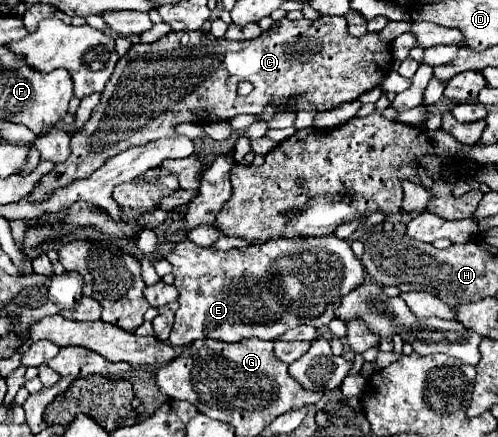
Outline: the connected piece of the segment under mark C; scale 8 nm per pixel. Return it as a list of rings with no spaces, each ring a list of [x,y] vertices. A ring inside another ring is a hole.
[[[284,17],[278,23],[274,23],[269,31],[261,33],[261,37],[257,37],[257,39],[253,39],[253,41],[225,41],[225,39],[215,39],[215,37],[209,35],[209,33],[197,31],[197,33],[169,33],[169,35],[165,35],[163,39],[159,39],[159,41],[155,41],[155,43],[149,43],[149,45],[137,43],[137,45],[133,45],[133,47],[127,51],[125,57],[119,59],[119,63],[117,63],[117,67],[115,67],[111,79],[107,81],[107,85],[105,85],[105,89],[103,89],[103,93],[101,93],[101,101],[99,101],[97,107],[93,109],[89,121],[71,137],[71,155],[69,155],[69,161],[55,165],[55,169],[53,169],[51,173],[43,175],[41,181],[39,181],[39,183],[35,185],[35,189],[33,189],[33,197],[35,197],[35,201],[43,201],[43,199],[47,197],[49,191],[59,189],[59,187],[65,187],[65,185],[71,185],[71,183],[77,181],[77,179],[89,177],[89,175],[91,175],[93,171],[97,171],[109,157],[113,157],[113,155],[117,155],[117,153],[121,153],[121,151],[127,151],[129,147],[145,145],[145,143],[149,143],[149,141],[161,139],[161,137],[173,137],[173,135],[175,135],[175,125],[177,125],[177,123],[199,123],[199,125],[203,125],[203,123],[211,123],[211,121],[217,121],[217,119],[225,119],[225,121],[227,121],[227,119],[231,119],[231,117],[235,117],[235,115],[241,115],[241,113],[263,113],[265,105],[271,103],[271,101],[275,103],[275,107],[291,107],[291,109],[315,107],[315,109],[319,109],[319,111],[329,111],[329,109],[333,109],[333,107],[337,107],[337,105],[355,101],[361,93],[365,93],[365,91],[377,87],[377,85],[381,83],[381,79],[385,77],[385,73],[391,71],[391,61],[393,61],[393,59],[391,59],[391,47],[389,47],[389,43],[381,41],[381,39],[377,37],[377,33],[367,33],[365,37],[359,37],[359,39],[351,37],[349,31],[347,31],[347,21],[345,21],[345,17],[321,17],[319,21],[310,21],[305,18],[292,21]],[[241,81],[249,81],[249,83],[255,85],[255,89],[253,89],[249,95],[245,95],[245,97],[241,97],[241,95],[237,93],[237,83],[241,83]]]

